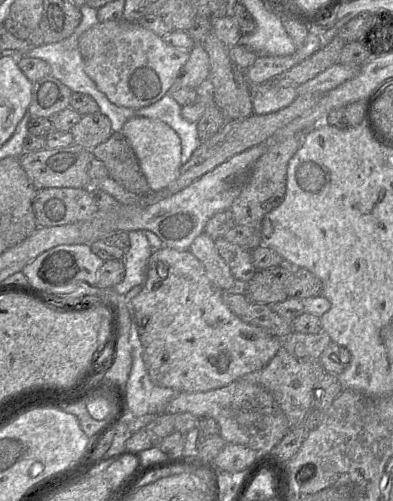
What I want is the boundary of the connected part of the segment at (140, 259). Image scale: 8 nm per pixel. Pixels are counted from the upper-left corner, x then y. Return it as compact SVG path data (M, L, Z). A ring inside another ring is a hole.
M132 230L128 235L130 246L122 259L125 265L124 278L113 289L101 289L106 293L113 293L117 299L125 297L134 287L144 284L152 255L152 247L144 231Z

